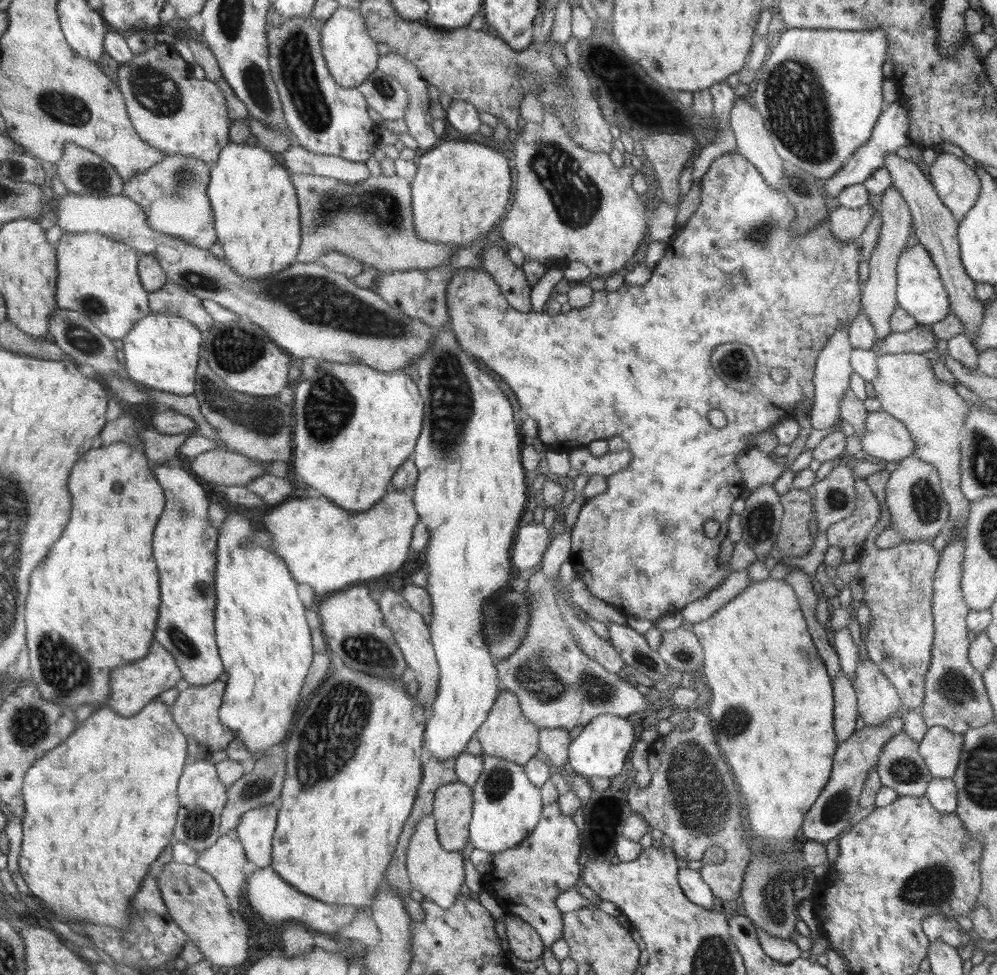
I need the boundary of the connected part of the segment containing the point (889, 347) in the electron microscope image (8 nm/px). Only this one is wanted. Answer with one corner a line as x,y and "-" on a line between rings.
917,327
908,332
892,331
885,339
876,340
871,348
877,355
898,353
924,353
936,350
936,342
940,338
925,327

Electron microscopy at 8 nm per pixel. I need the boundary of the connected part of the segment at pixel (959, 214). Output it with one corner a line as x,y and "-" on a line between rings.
944,152
938,154
929,167
929,181
959,222
978,198
981,189
978,175
962,158

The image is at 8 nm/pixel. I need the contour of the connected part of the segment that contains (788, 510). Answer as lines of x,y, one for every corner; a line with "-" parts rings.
793,487
780,495
783,520
777,534
777,556
802,558
809,554
815,537
810,534
810,520
815,515
807,490

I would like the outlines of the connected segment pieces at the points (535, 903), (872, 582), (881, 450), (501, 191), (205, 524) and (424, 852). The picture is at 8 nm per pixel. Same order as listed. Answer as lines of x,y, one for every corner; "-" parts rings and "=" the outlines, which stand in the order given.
554,801
543,807
534,830
514,848
493,853
494,870
483,875
484,891
499,901
507,913
516,915
535,928
544,945
552,946
563,938
563,913
556,907
559,894
572,888
579,879
578,858
582,835
571,816
562,814
=
886,469
864,479
880,506
876,528
860,547
858,578
870,609
871,625
866,636
866,648
872,662
897,690
901,704
908,711
922,706
925,697
925,674
932,658
935,635
932,613
933,582
940,554
928,542
902,542
892,548
878,548
876,540
890,525
890,510
886,506
885,489
890,473
=
882,409
868,413
860,442
866,454
886,462
898,462
915,449
906,425
=
443,136
436,147
424,152
411,182
411,210
416,234
428,242
453,244
458,248
472,246
495,228
505,214
511,196
510,184
512,180
506,156
486,144
447,140
=
156,465
151,468
156,481
164,490
165,510
154,530
154,560
158,566
161,601
154,638
170,652
183,676
183,685
202,686
224,677
225,670
215,639
214,608
216,606
216,536
219,530
212,526
208,515
209,499
194,476
182,467
=
432,813
423,816
416,823
407,848
405,865
412,888
421,892
424,898
440,908
452,907
456,897
461,894
462,883
465,882
464,859
463,852
451,853
440,844

